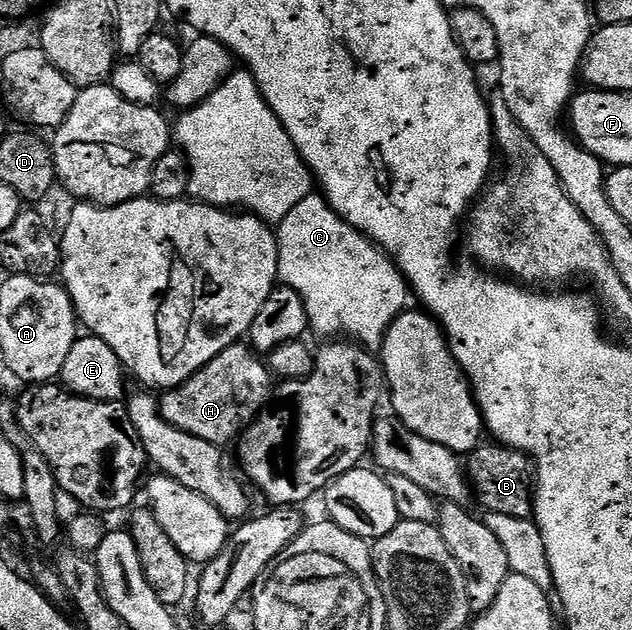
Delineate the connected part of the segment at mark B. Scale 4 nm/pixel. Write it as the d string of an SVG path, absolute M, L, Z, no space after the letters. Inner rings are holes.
M498 442L480 443L465 460L465 475L474 499L484 513L509 514L509 518L532 519L533 464L527 453Z

